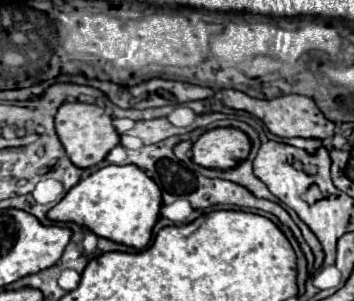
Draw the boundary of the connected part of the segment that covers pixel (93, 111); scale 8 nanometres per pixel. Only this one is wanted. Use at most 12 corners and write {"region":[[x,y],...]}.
{"region":[[63,102],[55,130],[79,168],[119,144],[111,116],[95,104]]}

